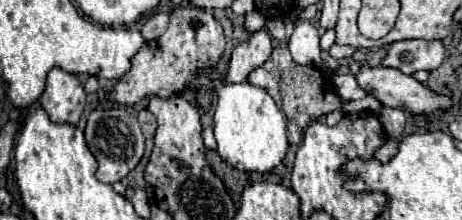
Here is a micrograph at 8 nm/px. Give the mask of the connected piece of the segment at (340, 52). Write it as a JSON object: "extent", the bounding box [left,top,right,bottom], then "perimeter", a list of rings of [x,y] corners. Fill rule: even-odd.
{"extent":[329,44,355,60],"perimeter":[[[333,44],[333,46],[331,46],[331,50],[329,50],[329,54],[331,54],[335,60],[351,58],[351,56],[353,56],[353,52],[355,52],[355,48],[351,48],[351,46],[339,46],[339,44]]]}

